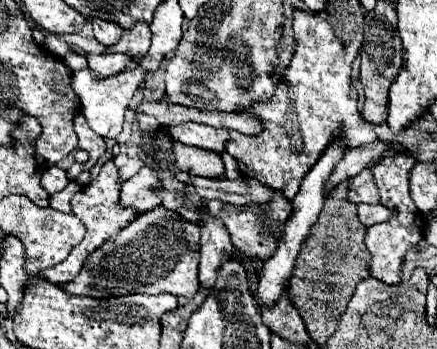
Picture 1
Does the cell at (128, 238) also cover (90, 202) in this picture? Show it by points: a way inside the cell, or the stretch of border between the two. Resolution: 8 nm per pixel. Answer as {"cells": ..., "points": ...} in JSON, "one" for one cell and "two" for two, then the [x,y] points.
{"cells":"two","points":[[63,286],[77,277],[85,264],[86,256],[89,256],[101,245],[104,245],[105,241],[117,236],[121,229],[125,229],[138,216]]}

